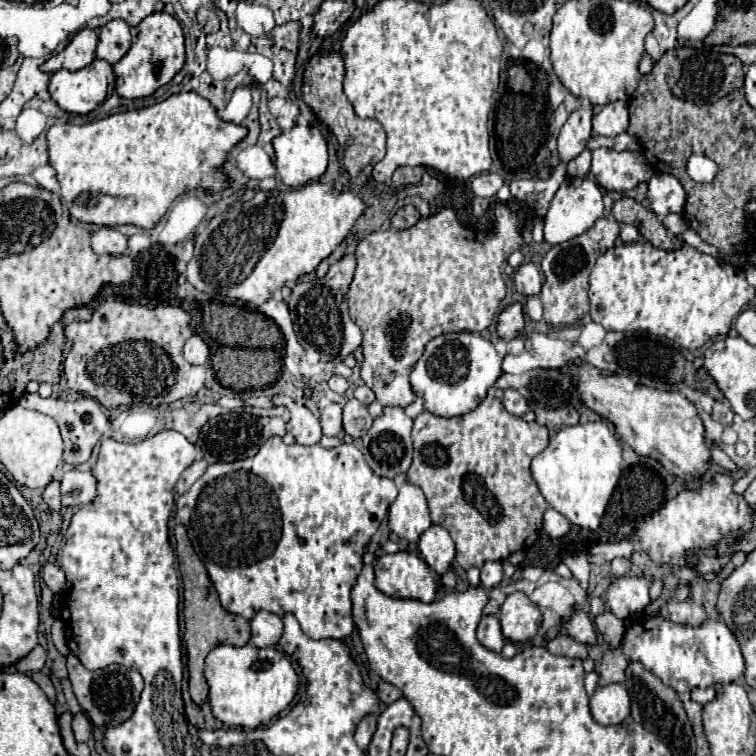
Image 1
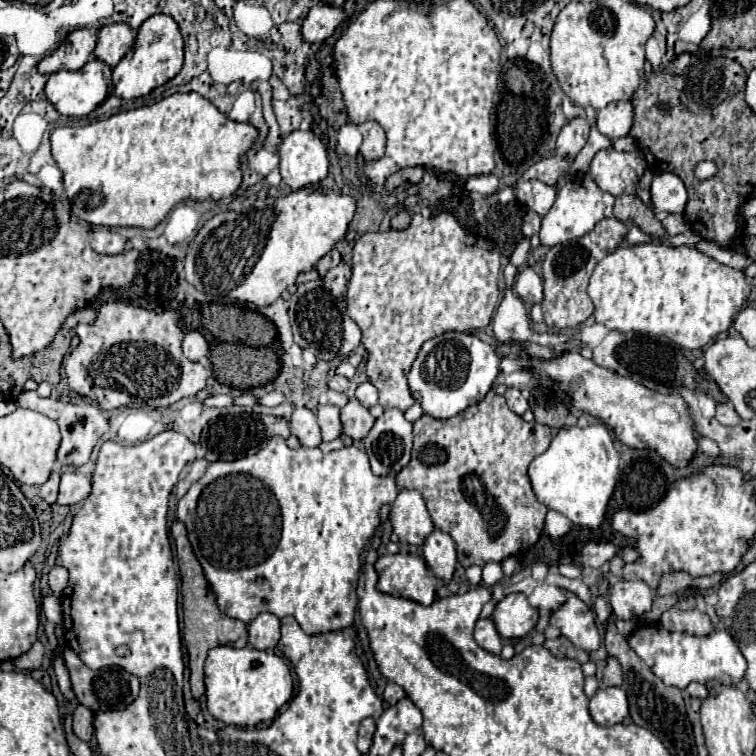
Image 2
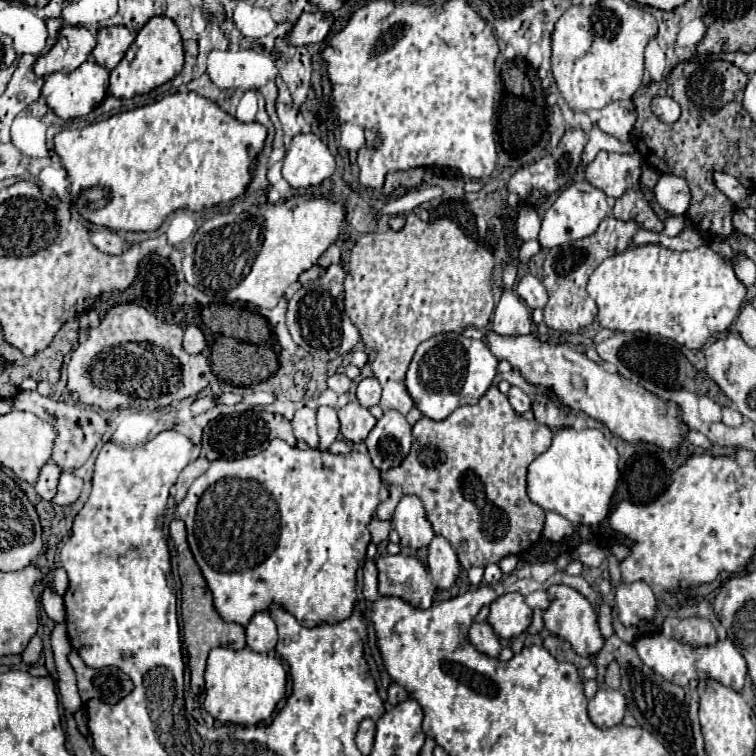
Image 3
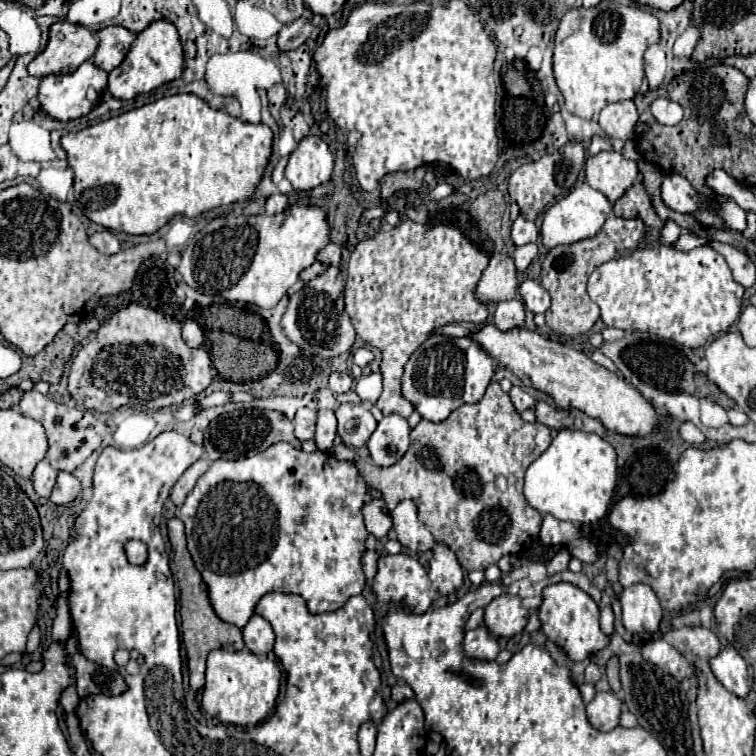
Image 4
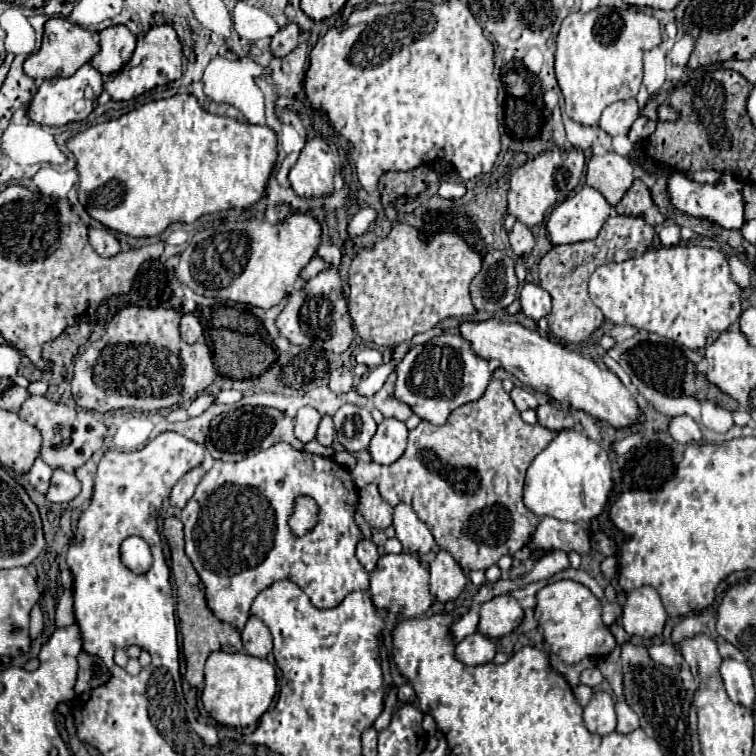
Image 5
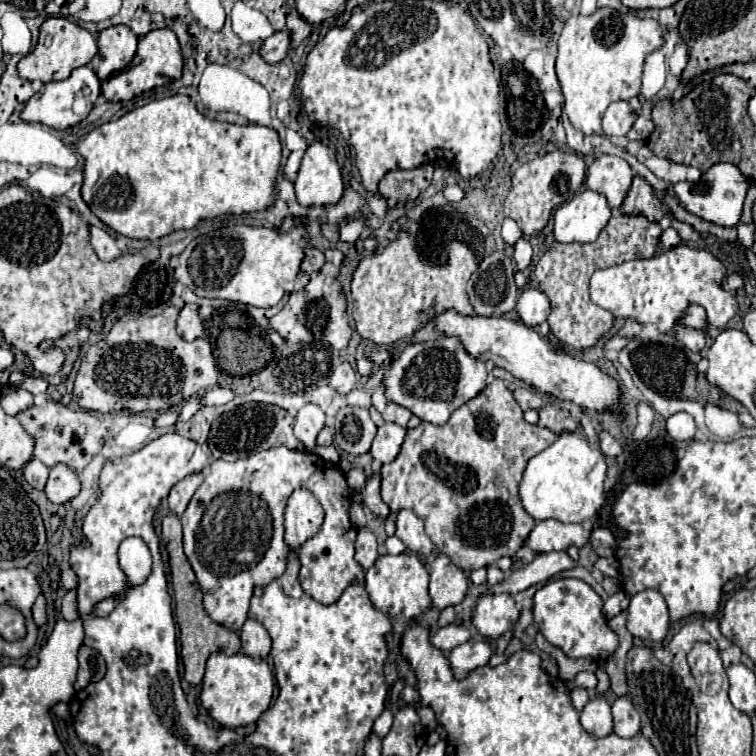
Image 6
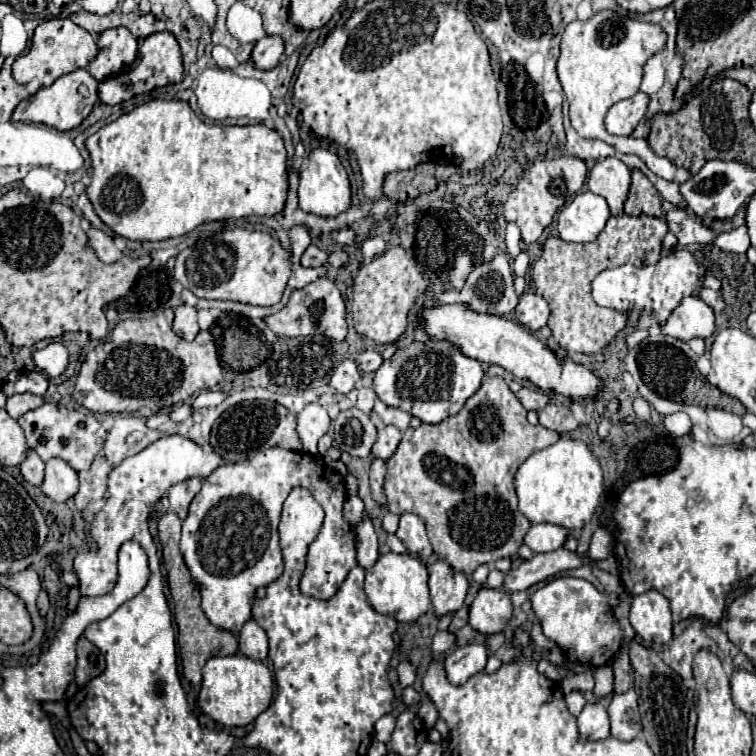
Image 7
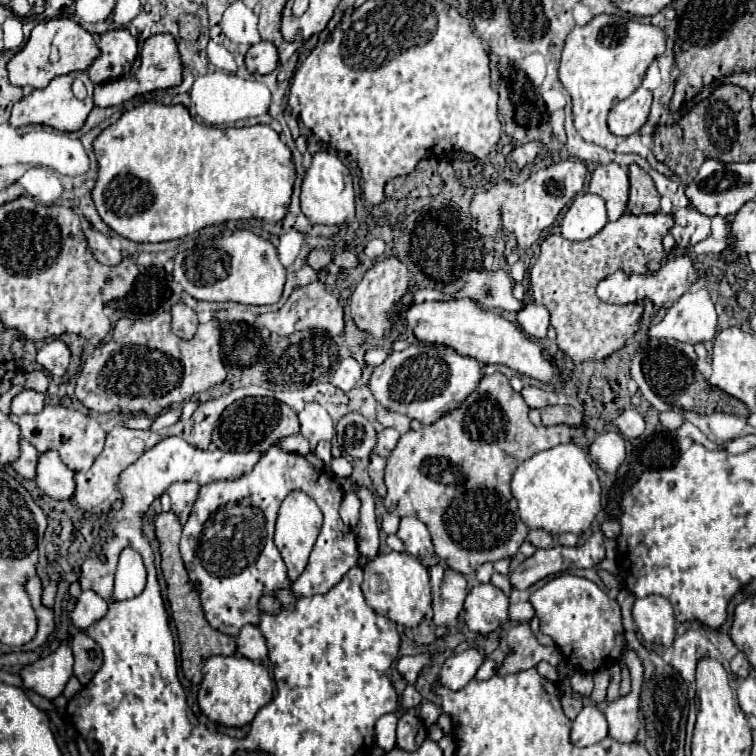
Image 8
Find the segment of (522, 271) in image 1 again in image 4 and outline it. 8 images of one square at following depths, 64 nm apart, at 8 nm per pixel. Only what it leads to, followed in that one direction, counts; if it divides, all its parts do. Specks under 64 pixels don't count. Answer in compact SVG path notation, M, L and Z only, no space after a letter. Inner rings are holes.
M526 278L526 280L520 284L518 294L522 296L522 302L524 302L526 310L530 310L532 314L546 312L548 306L550 306L550 296L548 296L548 292L544 290L544 286L542 286L538 280Z

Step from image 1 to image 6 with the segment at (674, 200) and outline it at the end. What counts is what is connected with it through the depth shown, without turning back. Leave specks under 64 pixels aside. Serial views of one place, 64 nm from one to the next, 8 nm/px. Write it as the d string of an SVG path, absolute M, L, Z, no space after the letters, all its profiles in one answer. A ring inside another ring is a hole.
M714 164L710 170L704 172L700 182L676 182L672 186L680 204L698 218L706 222L714 222L720 226L738 226L742 216L742 202L746 196L750 182L742 176L742 172L734 164Z

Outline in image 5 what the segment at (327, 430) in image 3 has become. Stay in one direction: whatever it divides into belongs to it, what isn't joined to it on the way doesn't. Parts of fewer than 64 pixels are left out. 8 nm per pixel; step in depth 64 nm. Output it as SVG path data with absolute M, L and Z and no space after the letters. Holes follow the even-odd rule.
M322 416L316 440L322 446L332 446L332 440L334 440L334 420L332 420L332 416Z

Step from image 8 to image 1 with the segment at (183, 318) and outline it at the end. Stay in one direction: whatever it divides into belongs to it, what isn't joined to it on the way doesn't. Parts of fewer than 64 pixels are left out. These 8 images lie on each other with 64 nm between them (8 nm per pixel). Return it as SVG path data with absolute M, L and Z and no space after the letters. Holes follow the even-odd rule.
M194 334L186 346L184 346L184 358L190 362L190 364L206 364L210 360L210 350L206 346L206 342Z

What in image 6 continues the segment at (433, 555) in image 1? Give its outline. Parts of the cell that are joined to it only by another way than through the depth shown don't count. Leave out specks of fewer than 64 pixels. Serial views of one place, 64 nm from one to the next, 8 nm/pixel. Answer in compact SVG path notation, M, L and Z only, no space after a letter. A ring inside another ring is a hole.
M438 554L430 566L430 596L432 604L440 610L446 606L456 606L462 602L468 590L466 574L448 560L448 556Z

